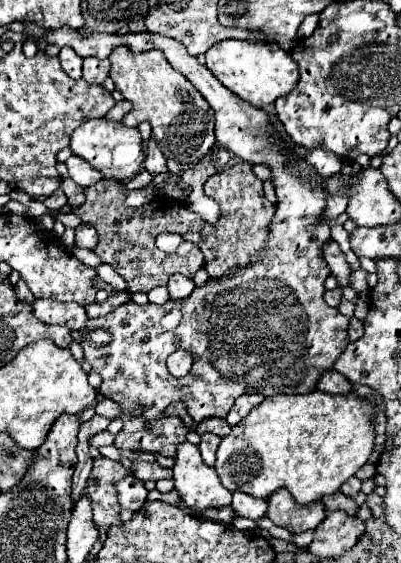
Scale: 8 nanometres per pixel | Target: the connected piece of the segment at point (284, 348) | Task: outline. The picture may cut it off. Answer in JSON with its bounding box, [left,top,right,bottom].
[24,24,350,456]

